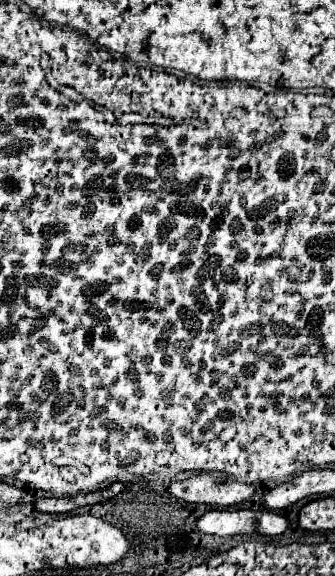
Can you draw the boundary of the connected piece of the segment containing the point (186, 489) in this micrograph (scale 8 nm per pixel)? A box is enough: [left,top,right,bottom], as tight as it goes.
[169,473,255,507]

